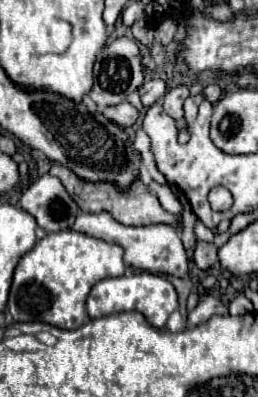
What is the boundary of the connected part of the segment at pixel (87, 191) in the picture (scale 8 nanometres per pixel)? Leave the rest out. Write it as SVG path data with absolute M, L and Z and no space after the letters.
M53 165L51 175L55 175L57 179L61 179L63 187L67 189L67 193L73 197L73 201L83 209L83 211L109 211L119 223L129 225L129 217L131 217L131 225L153 225L153 223L175 223L175 215L167 213L157 197L153 197L147 191L145 183L137 183L137 187L133 187L133 191L129 191L129 195L121 195L121 191L113 191L113 187L109 187L109 183L81 183L81 179L77 179L67 167L61 165Z

